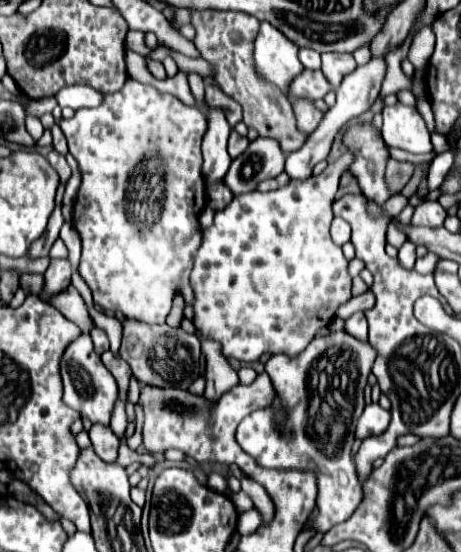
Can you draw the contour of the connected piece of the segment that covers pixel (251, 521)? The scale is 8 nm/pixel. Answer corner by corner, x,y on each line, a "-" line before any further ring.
252,509
252,511
244,513
244,515
240,515
240,521
238,521
238,533
242,533
242,535
254,533
254,531
260,527
260,523
262,523
262,521
260,521
258,511

